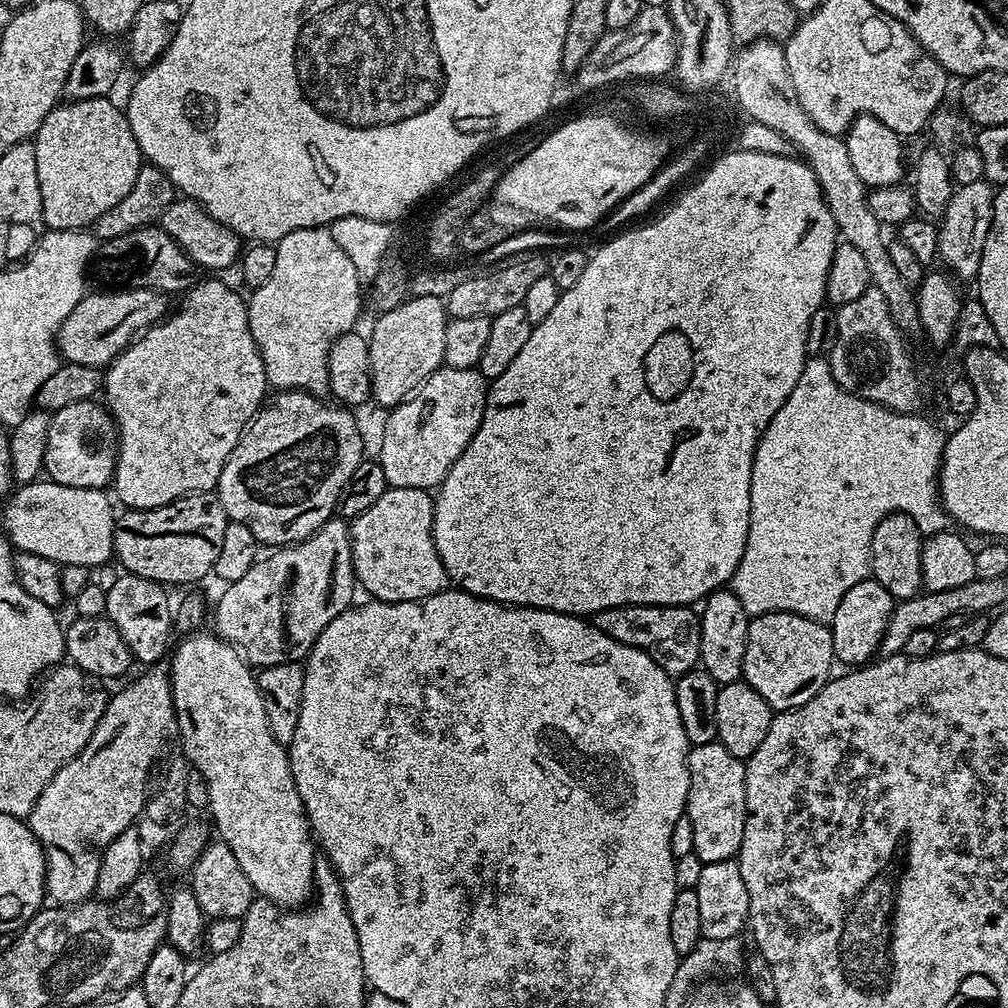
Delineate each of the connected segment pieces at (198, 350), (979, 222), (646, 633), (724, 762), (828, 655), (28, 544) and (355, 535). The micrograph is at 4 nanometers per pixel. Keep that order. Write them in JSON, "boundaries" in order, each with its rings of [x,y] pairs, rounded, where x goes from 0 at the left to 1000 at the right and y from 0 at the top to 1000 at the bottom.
{"boundaries":[[[[202,278],[190,283],[182,291],[179,307],[172,309],[162,317],[151,322],[146,329],[135,334],[127,346],[119,350],[110,361],[106,362],[101,373],[101,393],[105,398],[105,404],[111,411],[117,426],[117,447],[115,449],[115,470],[113,473],[114,495],[123,499],[124,505],[128,504],[156,504],[165,502],[174,496],[180,496],[182,492],[188,492],[191,488],[209,488],[217,481],[220,462],[228,454],[232,442],[236,442],[238,432],[245,425],[251,413],[258,408],[263,400],[262,388],[267,388],[268,382],[264,375],[264,367],[260,363],[260,355],[256,343],[252,339],[252,331],[248,331],[248,319],[246,318],[246,303],[243,295],[238,295],[226,282],[218,278]]],[[[978,179],[951,184],[937,207],[936,216],[932,221],[930,232],[932,240],[930,255],[938,267],[945,268],[947,275],[954,278],[967,277],[970,264],[973,263],[974,245],[977,243],[978,232],[985,220],[985,196],[987,188]]],[[[626,599],[620,603],[606,603],[597,605],[586,612],[585,618],[597,629],[617,637],[621,641],[636,643],[645,654],[653,657],[657,665],[670,673],[681,669],[685,664],[691,662],[694,654],[694,613],[686,602],[674,599]]],[[[713,736],[688,738],[683,743],[683,801],[681,809],[688,819],[688,845],[700,858],[725,853],[736,839],[740,819],[739,755],[728,752]]],[[[761,607],[755,611],[748,611],[742,617],[742,632],[740,633],[740,649],[738,650],[738,678],[744,680],[748,685],[752,685],[752,688],[756,688],[756,692],[760,692],[760,696],[770,706],[779,706],[785,702],[796,700],[800,696],[804,696],[804,692],[808,692],[808,688],[812,688],[812,685],[815,685],[815,681],[820,679],[826,670],[827,652],[825,649],[825,624],[820,619],[813,619],[804,613],[796,613],[787,607]]],[[[37,474],[30,480],[17,483],[15,487],[7,493],[6,499],[8,501],[4,504],[4,524],[2,524],[3,531],[7,532],[8,539],[12,541],[13,545],[21,548],[29,548],[30,550],[42,550],[42,554],[50,554],[55,560],[61,562],[65,560],[72,560],[73,562],[85,562],[88,565],[95,565],[98,560],[103,560],[108,555],[112,555],[113,549],[111,543],[113,542],[113,526],[115,525],[116,513],[111,512],[112,497],[107,497],[108,489],[97,484],[78,484],[77,482],[62,482],[58,478],[49,476],[47,474]]],[[[384,484],[367,506],[359,506],[359,510],[347,518],[353,578],[360,586],[362,583],[366,587],[364,590],[368,594],[388,599],[411,597],[427,593],[445,582],[444,570],[438,562],[438,554],[435,554],[429,533],[430,495],[430,489],[420,484]]]]}

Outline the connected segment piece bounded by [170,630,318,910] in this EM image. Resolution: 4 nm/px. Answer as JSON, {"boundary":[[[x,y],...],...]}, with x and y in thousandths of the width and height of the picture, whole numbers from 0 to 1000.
{"boundary":[[[198,625],[180,635],[183,636],[176,643],[174,640],[169,651],[169,674],[173,718],[176,723],[179,721],[179,734],[183,737],[181,749],[193,765],[200,768],[200,772],[204,772],[204,784],[208,784],[205,805],[210,806],[210,813],[218,824],[215,825],[217,832],[232,843],[236,859],[240,859],[244,871],[248,871],[251,886],[271,893],[278,901],[297,903],[312,889],[315,841],[310,822],[306,820],[300,792],[296,792],[292,780],[283,739],[277,738],[272,728],[268,728],[264,700],[260,700],[260,688],[251,664],[235,644],[213,629],[205,631],[202,625]]]}

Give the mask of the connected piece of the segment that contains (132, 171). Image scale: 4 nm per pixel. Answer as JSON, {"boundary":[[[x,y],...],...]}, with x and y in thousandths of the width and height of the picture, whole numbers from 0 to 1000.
{"boundary":[[[94,95],[84,99],[60,101],[50,109],[50,113],[46,113],[42,125],[38,125],[34,142],[45,227],[74,230],[90,227],[95,218],[105,212],[105,208],[117,204],[117,200],[121,200],[121,196],[129,192],[129,185],[133,185],[133,177],[137,177],[137,169],[141,166],[139,146],[120,104],[118,107],[109,100],[107,95]]]}

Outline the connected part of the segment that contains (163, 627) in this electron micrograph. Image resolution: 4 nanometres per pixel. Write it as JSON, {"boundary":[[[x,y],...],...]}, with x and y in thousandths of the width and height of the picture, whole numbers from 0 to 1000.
{"boundary":[[[119,569],[112,579],[106,580],[105,605],[103,611],[114,621],[117,629],[131,647],[131,654],[136,660],[151,661],[169,647],[167,634],[173,631],[173,599],[167,596],[168,584],[149,573]]]}

